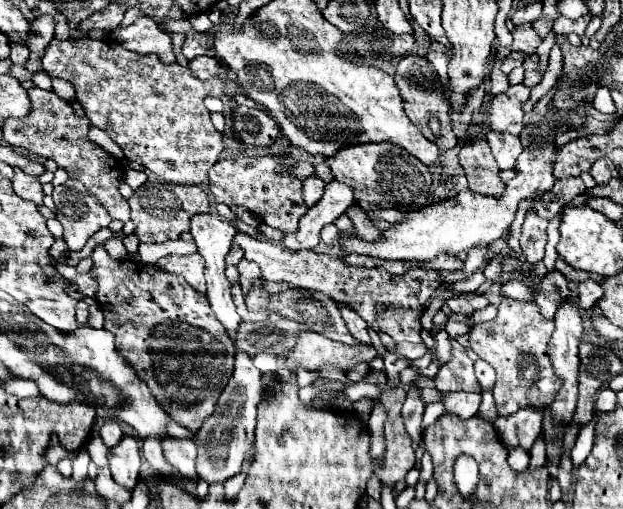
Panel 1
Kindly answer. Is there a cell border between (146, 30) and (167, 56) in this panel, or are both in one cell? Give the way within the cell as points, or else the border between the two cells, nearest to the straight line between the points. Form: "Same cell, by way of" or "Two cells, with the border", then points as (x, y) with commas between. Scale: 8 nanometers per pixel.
Same cell, by way of (159, 42)

